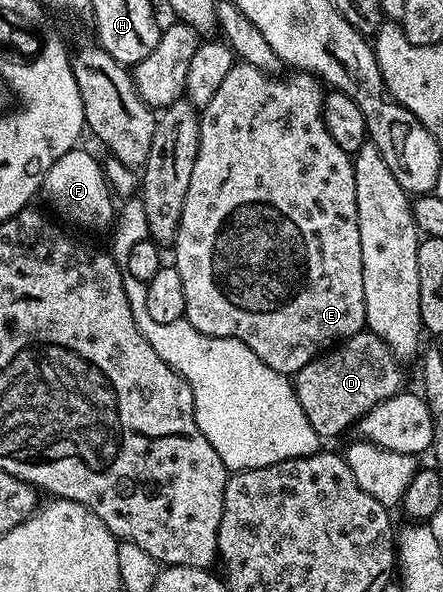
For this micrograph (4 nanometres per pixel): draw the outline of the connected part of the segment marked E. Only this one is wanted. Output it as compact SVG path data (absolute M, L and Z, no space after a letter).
M234 63L231 74L223 78L223 86L215 90L215 98L211 98L211 102L200 113L198 156L195 158L187 198L183 202L183 218L179 218L177 239L171 245L171 264L179 270L179 278L183 278L184 319L189 320L195 330L208 336L235 338L255 350L255 354L259 354L259 358L263 358L271 370L292 377L303 366L307 366L307 362L365 328L365 303L359 210L355 210L354 157L339 150L335 138L331 138L327 130L323 118L325 92L322 81L312 74L289 75L293 76L280 80L280 75L264 72L262 68Z

